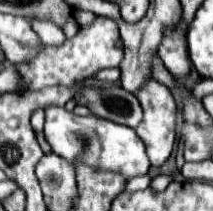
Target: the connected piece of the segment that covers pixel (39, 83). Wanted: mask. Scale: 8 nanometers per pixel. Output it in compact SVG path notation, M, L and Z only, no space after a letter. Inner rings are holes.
M98 17L92 25L80 27L76 37L68 39L62 47L44 47L36 59L32 59L30 63L16 65L16 67L30 91L38 91L38 89L44 89L50 85L72 87L78 81L92 77L102 67L118 67L120 65L124 53L116 47L118 39L120 39L120 33L118 33L116 21L110 17Z

